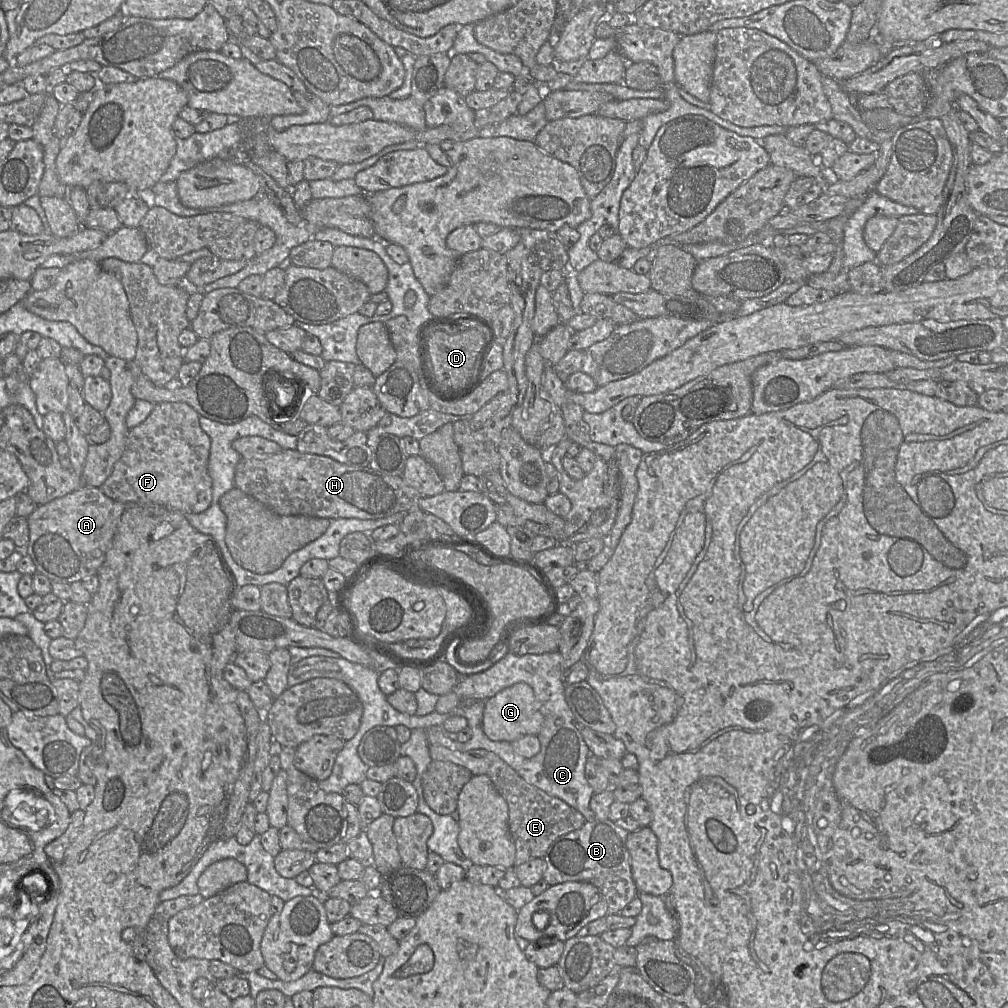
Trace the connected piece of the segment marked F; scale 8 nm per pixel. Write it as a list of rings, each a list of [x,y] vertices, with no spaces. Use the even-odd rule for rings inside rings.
[[[183,402],[155,404],[142,423],[129,429],[125,448],[112,474],[99,489],[106,496],[126,505],[161,505],[183,514],[207,510],[212,502],[212,478],[208,472],[211,440],[201,428],[199,417],[195,409]]]

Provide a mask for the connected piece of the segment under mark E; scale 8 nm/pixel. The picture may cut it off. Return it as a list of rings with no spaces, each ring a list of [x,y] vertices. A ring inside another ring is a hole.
[[[432,744],[429,746],[429,752],[432,761],[450,761],[467,768],[472,775],[486,775],[490,778],[495,789],[508,805],[509,831],[516,848],[515,867],[532,858],[543,858],[556,839],[580,829],[586,822],[578,810],[527,783],[513,768],[491,751],[485,749],[457,751]]]

